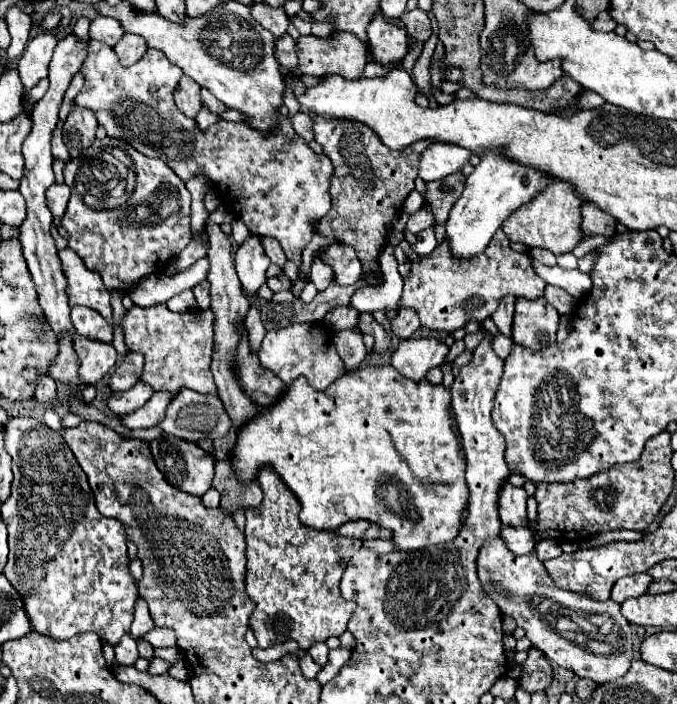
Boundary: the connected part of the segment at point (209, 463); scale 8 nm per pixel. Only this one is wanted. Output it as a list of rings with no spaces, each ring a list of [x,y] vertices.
[[[164,433],[164,437],[160,441],[150,443],[150,451],[152,451],[152,457],[154,457],[158,469],[164,473],[166,481],[172,487],[176,487],[184,493],[190,493],[190,495],[204,495],[212,487],[214,457],[210,453],[206,453],[202,447],[198,447],[196,443]]]

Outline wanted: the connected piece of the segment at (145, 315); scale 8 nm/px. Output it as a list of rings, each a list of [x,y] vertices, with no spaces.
[[[166,305],[132,307],[120,321],[124,329],[124,343],[128,351],[140,351],[146,357],[142,381],[156,391],[176,393],[178,389],[192,389],[198,393],[216,393],[210,371],[212,361],[212,309],[172,313]]]

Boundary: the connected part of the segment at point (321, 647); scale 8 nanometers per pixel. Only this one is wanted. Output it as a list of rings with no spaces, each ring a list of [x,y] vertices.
[[[316,643],[316,645],[312,645],[310,649],[308,649],[308,653],[312,655],[312,659],[318,663],[318,665],[326,665],[326,661],[328,661],[328,645],[326,643]]]

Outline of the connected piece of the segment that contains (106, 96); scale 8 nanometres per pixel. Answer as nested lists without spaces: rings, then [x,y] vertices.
[[[88,41],[88,55],[82,63],[80,73],[84,73],[84,87],[78,93],[80,101],[90,101],[90,109],[96,113],[99,125],[102,125],[110,137],[122,137],[134,149],[148,157],[158,157],[182,179],[204,173],[214,181],[220,195],[230,199],[236,215],[246,223],[254,235],[268,235],[282,243],[282,249],[288,259],[300,267],[300,255],[314,235],[314,225],[330,209],[330,181],[332,181],[332,163],[324,153],[314,153],[304,139],[294,133],[288,117],[278,117],[278,131],[258,131],[246,123],[232,123],[226,119],[216,121],[204,133],[196,127],[194,119],[182,115],[172,99],[172,93],[182,79],[182,69],[172,65],[162,51],[148,49],[136,65],[122,67],[116,53],[102,41]]]

